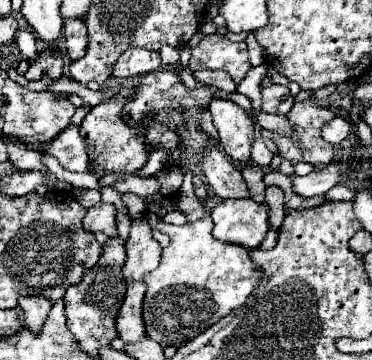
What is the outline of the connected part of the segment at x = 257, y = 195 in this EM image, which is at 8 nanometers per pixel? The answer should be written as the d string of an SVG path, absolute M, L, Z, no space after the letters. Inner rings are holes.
M246 165L246 167L242 167L240 173L242 173L242 177L244 177L244 181L246 181L248 189L250 189L250 197L254 201L258 201L258 203L264 203L266 185L264 185L262 177L264 177L266 171L262 167L256 167L256 165Z

